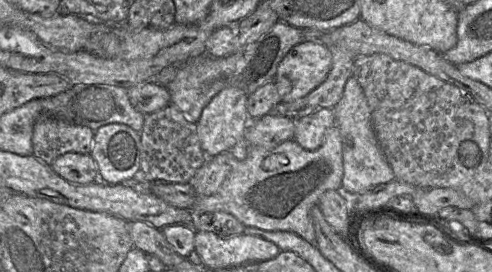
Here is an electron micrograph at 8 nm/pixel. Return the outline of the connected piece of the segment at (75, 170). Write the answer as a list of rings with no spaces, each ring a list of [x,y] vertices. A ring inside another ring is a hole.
[[[67,152],[57,157],[50,166],[73,184],[85,185],[99,180],[97,165],[90,154]]]

